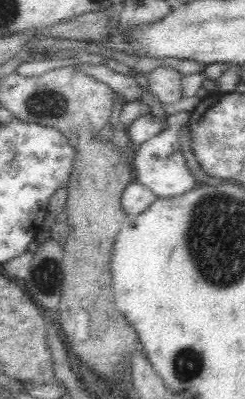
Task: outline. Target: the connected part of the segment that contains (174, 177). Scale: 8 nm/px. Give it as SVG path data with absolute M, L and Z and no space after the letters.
M189 112L167 116L165 126L159 134L148 138L145 142L134 148L134 152L130 152L133 180L149 188L157 197L173 198L193 190L197 185L197 180L187 165L187 160L183 156L179 143L179 131L187 127L189 121Z

